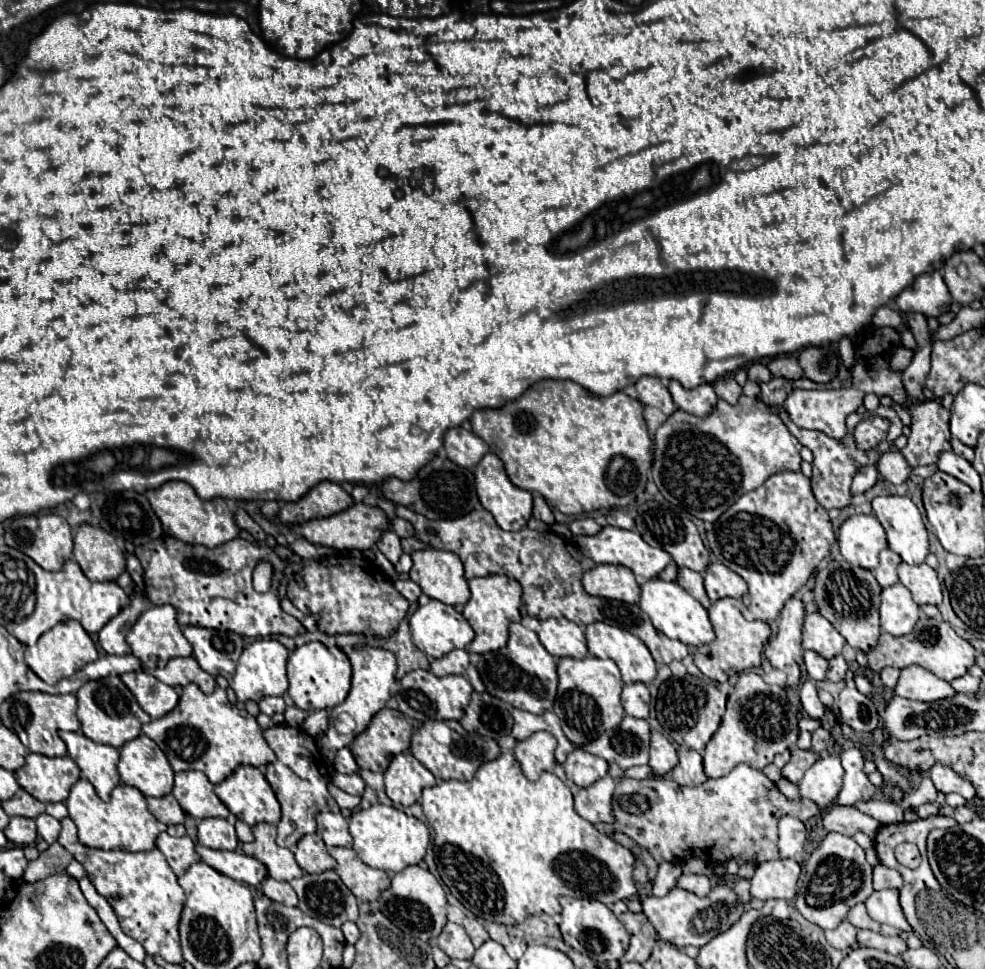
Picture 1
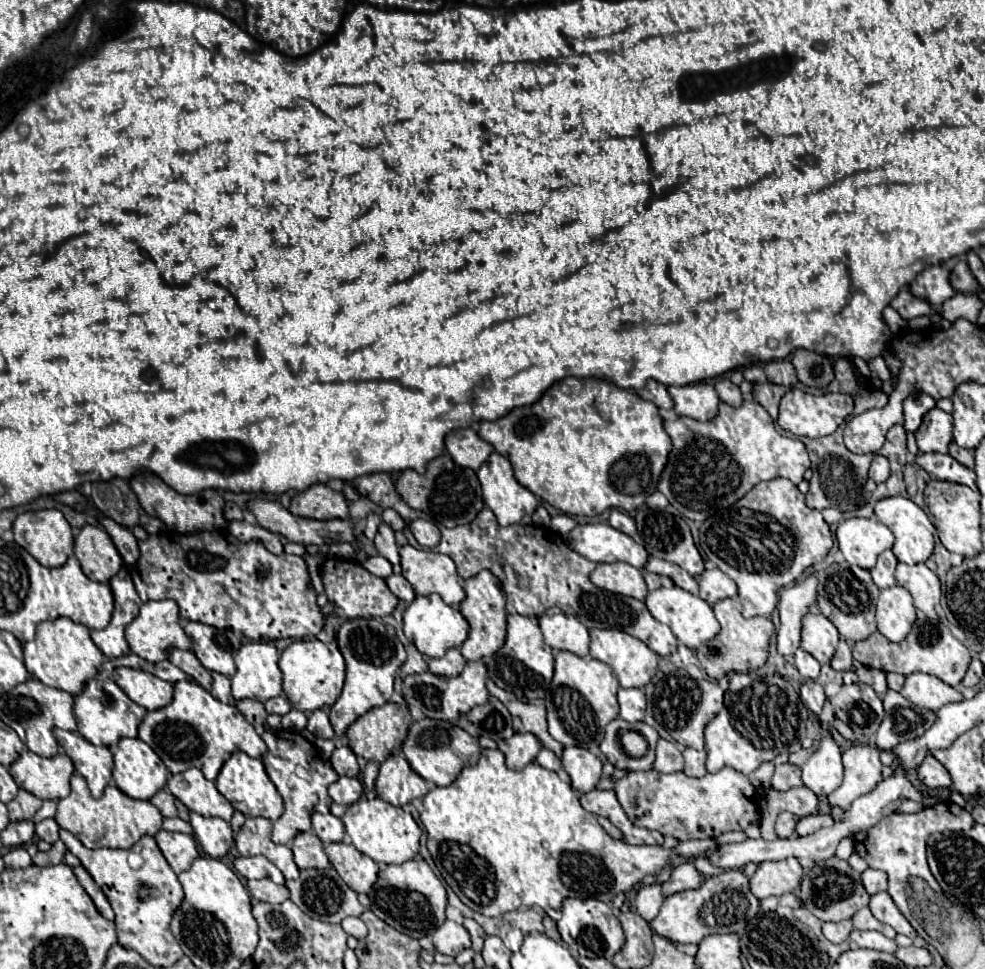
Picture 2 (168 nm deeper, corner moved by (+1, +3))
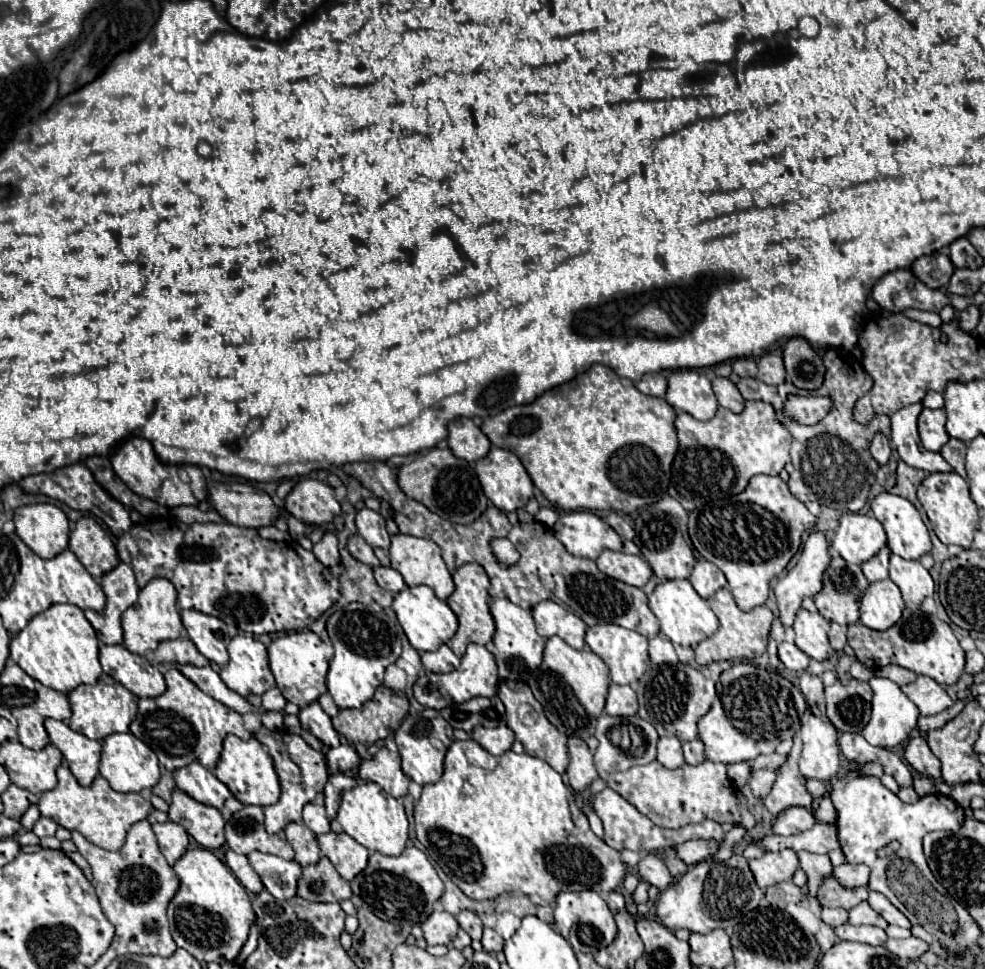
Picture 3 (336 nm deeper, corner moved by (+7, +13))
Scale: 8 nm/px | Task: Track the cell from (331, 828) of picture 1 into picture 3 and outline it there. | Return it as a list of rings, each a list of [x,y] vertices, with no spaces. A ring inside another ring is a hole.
[[[315,803],[305,805],[305,809],[303,809],[303,821],[305,821],[305,825],[307,825],[315,835],[319,835],[319,833],[329,833],[329,831],[331,831],[331,821],[329,821],[325,809],[319,807],[319,805],[315,805]]]

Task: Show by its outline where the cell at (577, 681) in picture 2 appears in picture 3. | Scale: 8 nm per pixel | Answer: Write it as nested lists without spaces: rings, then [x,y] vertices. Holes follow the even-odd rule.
[[[551,637],[545,643],[543,663],[529,677],[529,687],[535,699],[543,705],[545,715],[559,733],[567,737],[589,739],[595,735],[597,717],[603,715],[607,687],[609,687],[609,669],[601,657],[589,649],[573,649],[563,639]]]

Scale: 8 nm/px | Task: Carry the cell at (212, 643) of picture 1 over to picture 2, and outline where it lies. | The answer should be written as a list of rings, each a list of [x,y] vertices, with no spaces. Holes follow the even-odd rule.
[[[185,621],[185,633],[193,641],[193,653],[203,663],[205,669],[217,671],[221,675],[235,675],[235,653],[241,647],[241,633],[229,629],[215,629],[205,623]]]

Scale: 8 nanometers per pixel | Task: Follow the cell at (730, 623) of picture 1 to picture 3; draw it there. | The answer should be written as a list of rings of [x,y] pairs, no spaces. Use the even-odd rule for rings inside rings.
[[[719,589],[709,599],[709,605],[719,619],[719,629],[695,647],[695,661],[699,665],[709,665],[715,661],[725,661],[725,659],[753,659],[767,651],[767,637],[769,637],[773,613],[765,605],[755,607],[751,611],[741,611],[735,605],[729,589]]]

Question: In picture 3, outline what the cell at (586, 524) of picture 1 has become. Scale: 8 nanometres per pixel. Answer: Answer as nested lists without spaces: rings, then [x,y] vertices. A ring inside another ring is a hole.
[[[541,507],[539,509],[539,513],[535,515],[535,519],[537,521],[541,521],[543,525],[547,525],[547,527],[553,527],[555,525],[555,521],[557,521],[557,511],[555,509],[545,509],[545,507]]]

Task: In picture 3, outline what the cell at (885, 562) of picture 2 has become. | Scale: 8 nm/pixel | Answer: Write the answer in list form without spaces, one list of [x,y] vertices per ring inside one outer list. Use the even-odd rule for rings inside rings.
[[[883,547],[875,557],[871,557],[867,563],[861,565],[865,577],[873,583],[873,581],[881,581],[881,579],[889,579],[889,571],[887,571],[887,565],[889,565],[889,555],[891,551],[887,547]]]

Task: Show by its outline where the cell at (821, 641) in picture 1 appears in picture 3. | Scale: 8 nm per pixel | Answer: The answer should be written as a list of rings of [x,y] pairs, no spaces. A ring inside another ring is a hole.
[[[801,607],[797,611],[793,631],[795,631],[795,645],[801,651],[805,651],[811,659],[823,661],[833,655],[827,639],[829,621],[823,619],[819,613],[811,613]]]

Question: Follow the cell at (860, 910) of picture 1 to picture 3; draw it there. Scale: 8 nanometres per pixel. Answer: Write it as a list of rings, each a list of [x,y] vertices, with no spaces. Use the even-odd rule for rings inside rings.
[[[861,901],[857,907],[853,907],[849,911],[849,923],[851,925],[863,925],[863,923],[867,923],[867,925],[875,925],[875,927],[881,927],[881,929],[887,929],[887,925],[889,925],[877,911],[873,911],[869,907],[867,901]]]

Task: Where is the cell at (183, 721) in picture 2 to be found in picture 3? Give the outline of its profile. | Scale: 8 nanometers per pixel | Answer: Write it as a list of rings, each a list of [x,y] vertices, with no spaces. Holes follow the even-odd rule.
[[[169,667],[165,671],[165,681],[167,691],[163,695],[153,699],[139,699],[139,713],[137,719],[131,723],[131,733],[137,739],[145,741],[145,745],[149,745],[157,753],[159,763],[165,769],[173,771],[189,765],[189,761],[199,761],[207,769],[213,769],[219,759],[223,739],[229,733],[237,735],[243,741],[253,737],[243,727],[243,717],[237,711],[203,693],[175,667]]]

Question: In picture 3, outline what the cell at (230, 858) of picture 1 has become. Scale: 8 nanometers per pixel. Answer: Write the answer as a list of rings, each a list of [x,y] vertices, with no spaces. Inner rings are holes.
[[[251,851],[247,855],[251,867],[259,873],[265,889],[277,899],[289,899],[295,895],[297,877],[301,877],[301,865],[295,861],[285,861],[275,855],[261,851]]]

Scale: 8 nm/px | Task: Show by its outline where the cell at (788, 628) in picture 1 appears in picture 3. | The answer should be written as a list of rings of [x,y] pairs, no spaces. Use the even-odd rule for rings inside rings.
[[[811,531],[807,541],[805,541],[805,547],[801,551],[801,557],[799,561],[795,563],[793,569],[787,571],[785,577],[781,577],[775,585],[775,599],[777,599],[777,607],[779,607],[779,619],[783,623],[783,627],[791,627],[793,625],[793,619],[795,619],[795,613],[797,609],[801,607],[801,601],[809,595],[817,595],[821,591],[821,575],[823,571],[827,569],[829,565],[829,555],[827,555],[827,539],[823,533],[819,531]]]

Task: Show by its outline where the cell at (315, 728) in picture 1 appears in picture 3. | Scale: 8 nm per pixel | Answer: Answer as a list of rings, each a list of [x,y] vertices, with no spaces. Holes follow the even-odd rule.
[[[317,701],[309,703],[299,711],[299,721],[301,727],[309,733],[313,733],[317,739],[321,739],[327,747],[337,747],[339,745],[339,733],[335,731],[331,717],[321,709]]]

